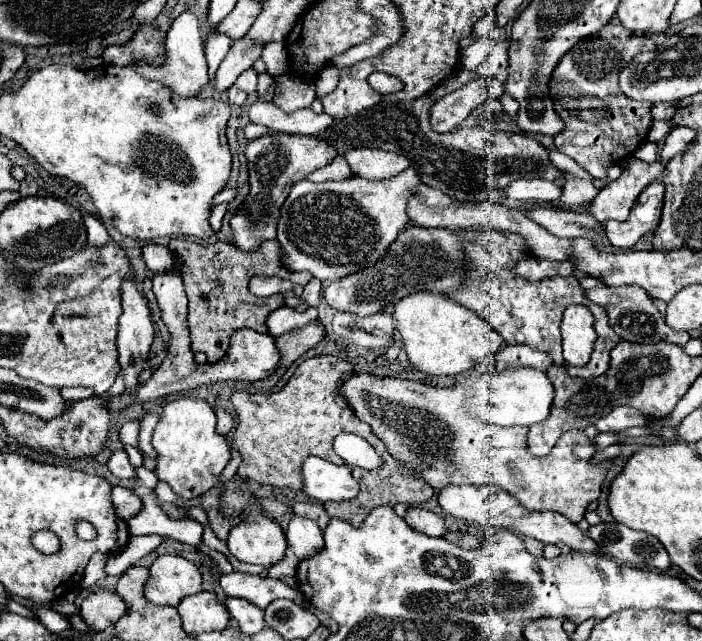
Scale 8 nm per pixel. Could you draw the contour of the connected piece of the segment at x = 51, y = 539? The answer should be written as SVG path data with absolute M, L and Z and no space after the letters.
M44 530L44 532L36 532L32 536L32 544L36 550L40 550L42 554L54 554L60 550L60 540L54 532Z

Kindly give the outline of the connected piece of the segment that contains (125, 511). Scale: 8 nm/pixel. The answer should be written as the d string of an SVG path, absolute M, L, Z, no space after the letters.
M120 486L112 488L112 502L114 502L114 508L122 520L130 520L142 510L140 498L134 492L120 488Z

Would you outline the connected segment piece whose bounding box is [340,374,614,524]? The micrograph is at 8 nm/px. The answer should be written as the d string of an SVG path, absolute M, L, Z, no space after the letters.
M354 374L340 390L356 416L370 424L386 444L390 456L414 470L436 492L446 484L496 484L516 496L522 506L534 512L560 512L576 524L584 518L586 506L600 496L606 472L614 464L614 460L592 462L598 450L582 430L566 432L550 454L532 456L526 442L528 428L502 428L470 416L462 406L462 386L438 388L412 380Z

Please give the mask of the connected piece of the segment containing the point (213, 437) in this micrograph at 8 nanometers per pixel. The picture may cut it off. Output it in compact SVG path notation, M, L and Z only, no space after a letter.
M182 396L178 400L172 400L164 406L162 418L154 428L152 434L152 446L158 452L158 462L156 462L156 474L162 482L170 484L170 488L184 500L196 498L204 492L208 492L212 486L218 484L218 478L222 474L222 470L226 468L226 464L230 462L230 446L226 442L224 436L220 436L216 432L216 414L212 410L212 406L202 400L202 398L188 398Z

